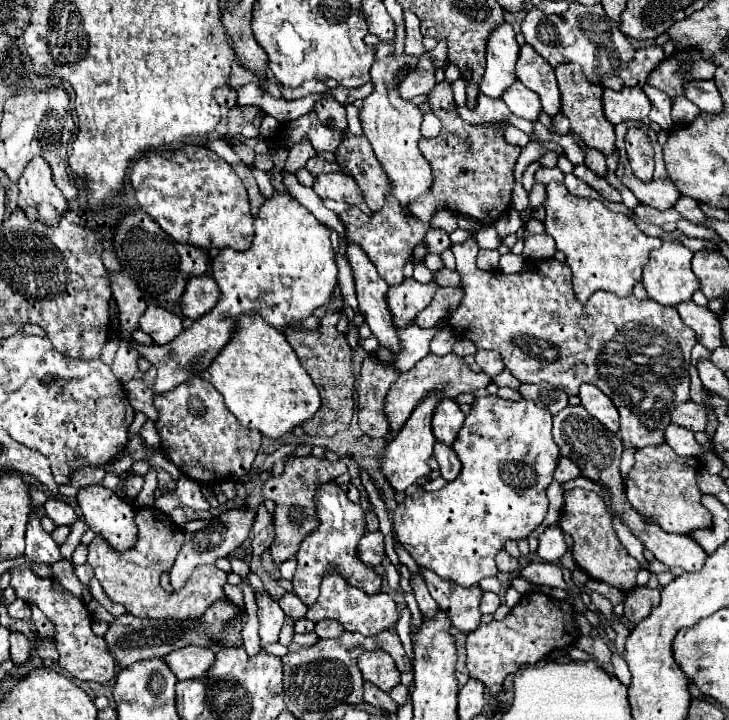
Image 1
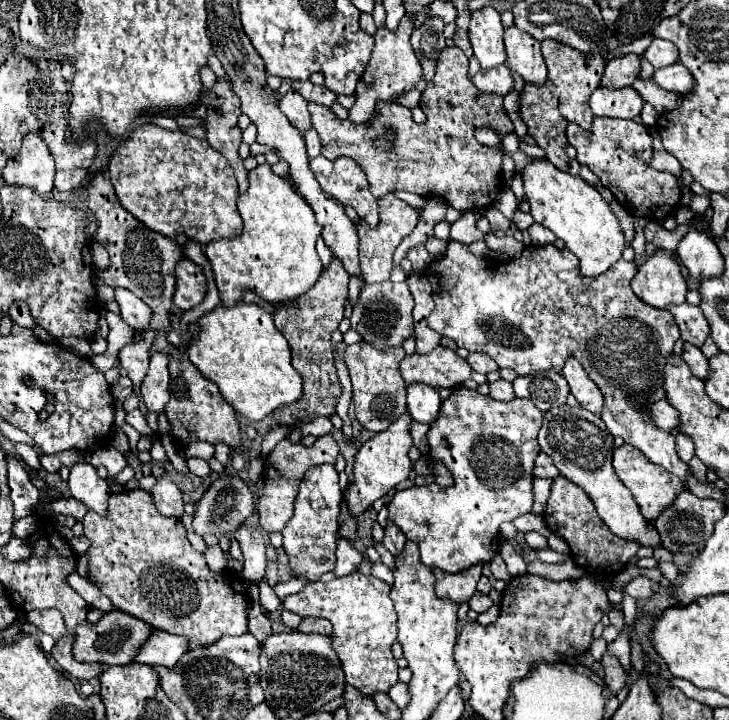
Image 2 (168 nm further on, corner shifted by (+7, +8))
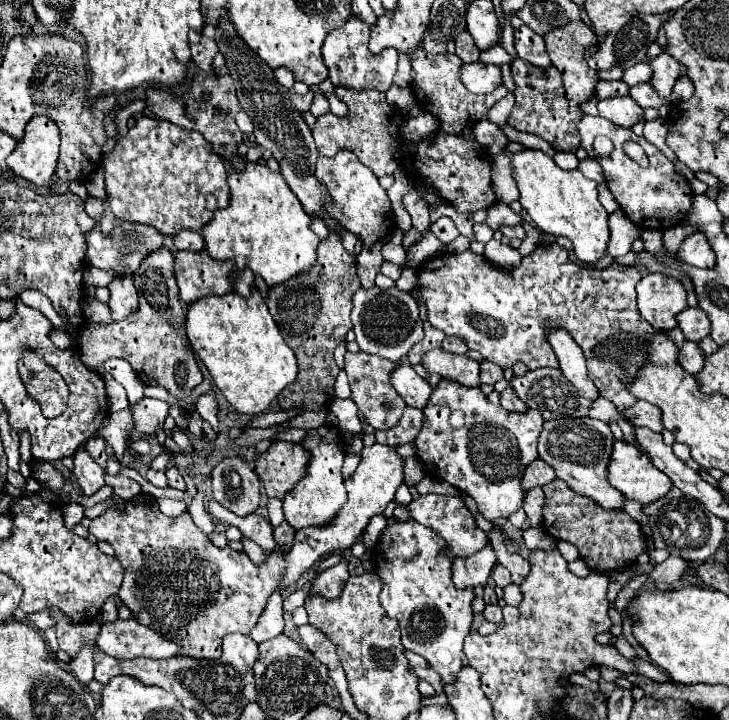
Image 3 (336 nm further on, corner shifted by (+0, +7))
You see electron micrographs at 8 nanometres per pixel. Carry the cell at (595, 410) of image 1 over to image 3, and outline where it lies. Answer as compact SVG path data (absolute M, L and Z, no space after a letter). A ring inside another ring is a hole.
M548 329L546 341L550 343L550 347L558 359L560 371L564 373L564 377L578 389L578 393L582 393L582 397L596 399L598 389L592 383L592 379L588 377L586 359L582 355L582 349L576 345L576 341L570 337L570 333L564 329Z

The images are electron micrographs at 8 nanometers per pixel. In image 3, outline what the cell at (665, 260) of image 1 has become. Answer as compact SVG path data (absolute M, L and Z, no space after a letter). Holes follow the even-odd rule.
M660 273L642 277L636 291L640 315L658 331L674 329L676 315L688 307L682 283Z

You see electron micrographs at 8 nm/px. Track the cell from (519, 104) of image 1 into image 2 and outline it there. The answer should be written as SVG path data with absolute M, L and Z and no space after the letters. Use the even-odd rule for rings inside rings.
M501 66L501 68L495 68L491 72L483 72L479 70L473 78L473 84L481 90L481 92L489 92L489 94L509 94L515 86L513 82L513 76L511 76L511 70L507 66Z

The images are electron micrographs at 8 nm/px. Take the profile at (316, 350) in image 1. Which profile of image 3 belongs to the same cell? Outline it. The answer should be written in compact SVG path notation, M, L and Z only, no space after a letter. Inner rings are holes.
M330 233L324 241L318 243L316 265L310 271L302 271L294 275L290 281L270 287L266 305L284 341L296 353L298 359L296 381L290 383L278 395L282 411L290 411L296 407L314 409L314 411L328 409L328 405L336 399L334 381L338 377L338 367L332 359L332 353L336 345L352 329L352 321L350 321L352 295L358 289L360 289L360 281L356 275L356 261L342 247L340 237L336 233Z

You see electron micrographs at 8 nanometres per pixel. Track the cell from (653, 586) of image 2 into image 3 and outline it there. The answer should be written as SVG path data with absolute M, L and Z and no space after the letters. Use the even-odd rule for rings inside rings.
M670 555L664 563L660 565L654 565L654 571L650 573L650 577L656 581L656 583L674 583L678 579L682 579L686 571L686 561L682 557L674 557Z

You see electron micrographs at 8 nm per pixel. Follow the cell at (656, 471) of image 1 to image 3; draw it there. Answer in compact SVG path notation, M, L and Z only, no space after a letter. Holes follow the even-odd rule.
M614 441L608 461L608 481L640 505L648 505L650 501L664 497L672 487L666 473L658 471L646 455L624 441Z

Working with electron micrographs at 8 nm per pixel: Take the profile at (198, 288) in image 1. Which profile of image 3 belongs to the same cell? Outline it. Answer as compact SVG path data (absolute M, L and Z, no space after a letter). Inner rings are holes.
M204 249L196 253L174 253L174 275L180 287L180 299L186 305L206 295L230 293L230 277L234 275L234 271L234 261L216 261Z

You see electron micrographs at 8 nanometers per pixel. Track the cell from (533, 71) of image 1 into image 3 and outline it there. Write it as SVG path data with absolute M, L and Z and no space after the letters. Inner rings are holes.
M522 25L514 31L514 47L520 59L538 65L538 67L546 67L550 65L546 47L544 47L544 37L534 33L530 27Z

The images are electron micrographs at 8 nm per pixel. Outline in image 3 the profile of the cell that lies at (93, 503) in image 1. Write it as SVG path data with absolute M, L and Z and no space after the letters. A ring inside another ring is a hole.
M80 445L74 453L74 477L78 479L84 495L94 495L104 485L102 467L88 455L88 451Z

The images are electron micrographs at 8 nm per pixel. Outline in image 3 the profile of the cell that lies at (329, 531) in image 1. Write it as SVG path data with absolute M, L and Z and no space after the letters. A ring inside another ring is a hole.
M322 425L318 429L306 431L306 437L300 441L300 445L310 453L306 477L302 477L302 481L298 481L298 485L294 485L294 489L284 497L284 517L296 531L332 521L332 517L346 503L344 479L340 473L344 461L344 439L336 431L340 431L336 425Z

